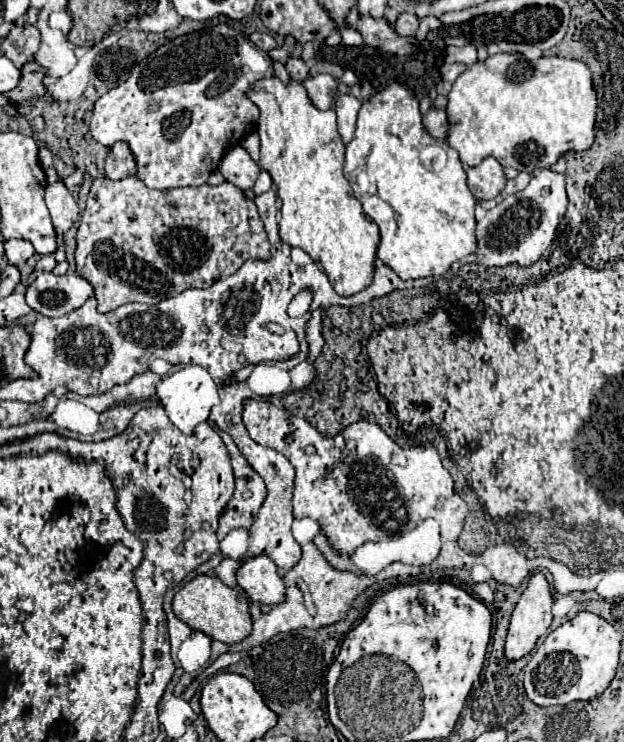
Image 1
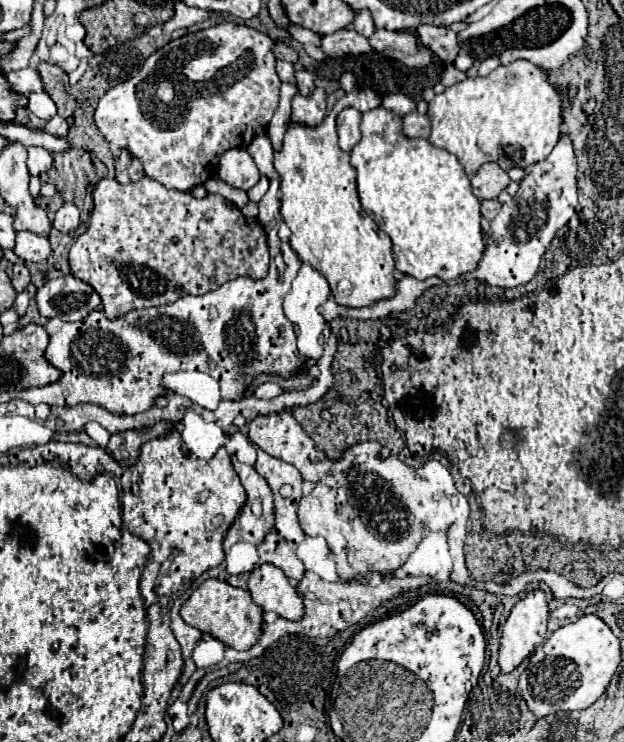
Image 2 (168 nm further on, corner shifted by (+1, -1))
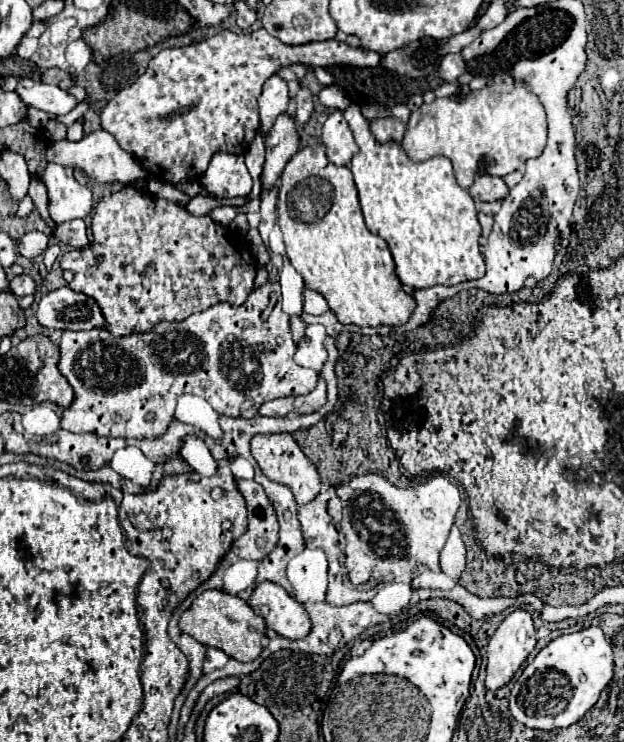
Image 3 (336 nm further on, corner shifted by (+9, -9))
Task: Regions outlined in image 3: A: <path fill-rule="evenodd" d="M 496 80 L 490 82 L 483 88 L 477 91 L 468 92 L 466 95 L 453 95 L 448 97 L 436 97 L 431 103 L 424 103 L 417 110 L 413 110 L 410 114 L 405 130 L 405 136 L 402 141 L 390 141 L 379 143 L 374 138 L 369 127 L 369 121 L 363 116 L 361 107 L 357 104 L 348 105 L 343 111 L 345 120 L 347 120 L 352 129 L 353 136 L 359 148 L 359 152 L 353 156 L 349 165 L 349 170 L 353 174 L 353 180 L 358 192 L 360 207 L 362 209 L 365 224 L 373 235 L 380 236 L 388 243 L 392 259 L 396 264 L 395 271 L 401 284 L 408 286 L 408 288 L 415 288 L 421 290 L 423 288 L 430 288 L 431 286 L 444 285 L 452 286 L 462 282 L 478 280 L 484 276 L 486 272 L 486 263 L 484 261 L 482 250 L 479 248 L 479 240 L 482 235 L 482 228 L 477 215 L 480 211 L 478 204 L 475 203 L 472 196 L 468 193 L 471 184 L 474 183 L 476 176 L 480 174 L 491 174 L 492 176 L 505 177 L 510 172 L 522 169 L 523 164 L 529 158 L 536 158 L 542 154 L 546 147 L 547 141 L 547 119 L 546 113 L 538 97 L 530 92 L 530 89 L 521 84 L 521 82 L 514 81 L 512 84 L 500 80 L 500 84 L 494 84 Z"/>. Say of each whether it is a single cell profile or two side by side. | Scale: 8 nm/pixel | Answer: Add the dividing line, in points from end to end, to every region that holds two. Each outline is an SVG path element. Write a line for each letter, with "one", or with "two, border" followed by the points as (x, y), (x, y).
A: two, border (399, 143), (403, 151), (414, 161), (443, 155), (452, 166), (456, 182), (467, 189)

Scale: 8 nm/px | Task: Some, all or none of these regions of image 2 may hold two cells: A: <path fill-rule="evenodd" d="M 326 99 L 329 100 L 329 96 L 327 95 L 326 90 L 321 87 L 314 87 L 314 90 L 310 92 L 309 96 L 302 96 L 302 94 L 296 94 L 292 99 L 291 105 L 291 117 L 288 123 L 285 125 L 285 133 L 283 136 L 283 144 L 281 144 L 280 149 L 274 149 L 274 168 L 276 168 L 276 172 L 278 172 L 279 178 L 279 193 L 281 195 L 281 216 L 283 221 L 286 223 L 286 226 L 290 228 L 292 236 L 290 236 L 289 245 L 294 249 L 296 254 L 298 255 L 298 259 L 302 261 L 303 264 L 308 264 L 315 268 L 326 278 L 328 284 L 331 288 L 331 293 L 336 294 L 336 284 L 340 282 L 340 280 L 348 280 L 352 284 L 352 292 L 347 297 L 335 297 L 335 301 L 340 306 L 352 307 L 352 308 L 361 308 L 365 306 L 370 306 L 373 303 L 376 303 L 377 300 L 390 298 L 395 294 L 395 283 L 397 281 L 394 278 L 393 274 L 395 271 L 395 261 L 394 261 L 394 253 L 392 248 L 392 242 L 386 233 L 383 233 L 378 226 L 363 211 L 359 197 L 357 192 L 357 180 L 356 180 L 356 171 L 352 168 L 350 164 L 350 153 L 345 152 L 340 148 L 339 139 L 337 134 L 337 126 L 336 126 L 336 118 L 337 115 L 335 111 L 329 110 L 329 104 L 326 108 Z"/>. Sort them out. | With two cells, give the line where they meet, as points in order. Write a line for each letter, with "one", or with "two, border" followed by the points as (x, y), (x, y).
A: two, border (328, 109), (325, 116), (315, 125), (307, 125), (290, 120)

